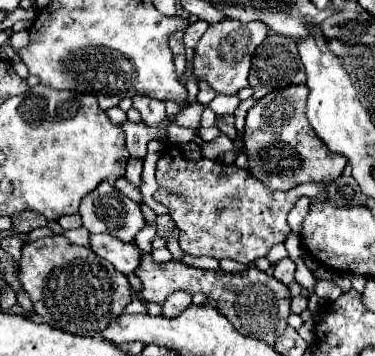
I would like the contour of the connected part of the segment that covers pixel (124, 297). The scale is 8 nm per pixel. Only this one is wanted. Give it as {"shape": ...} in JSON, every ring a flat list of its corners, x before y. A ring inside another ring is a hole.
{"shape":[[48,236,38,242,26,244,22,248,22,258,18,266,20,266,20,284,30,294,34,310,42,318,42,322,70,334,94,336,96,332,112,324,122,314,122,310,132,302,132,288,124,274,120,274,108,260,104,262,104,258,96,256,90,248,70,244,64,236]]}

